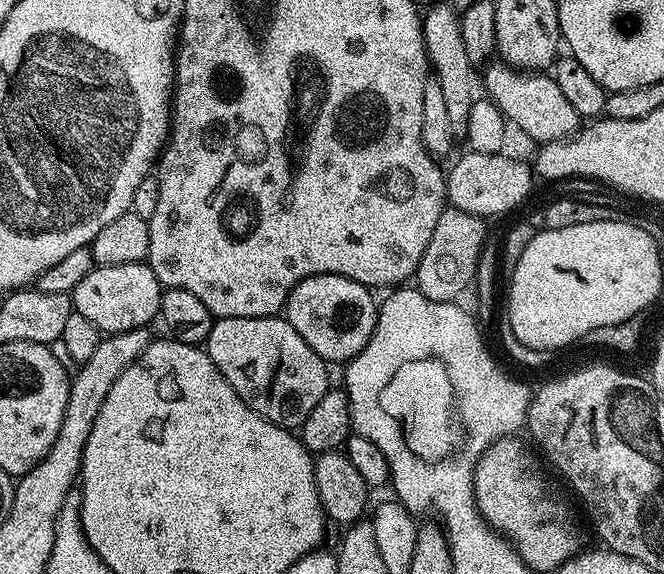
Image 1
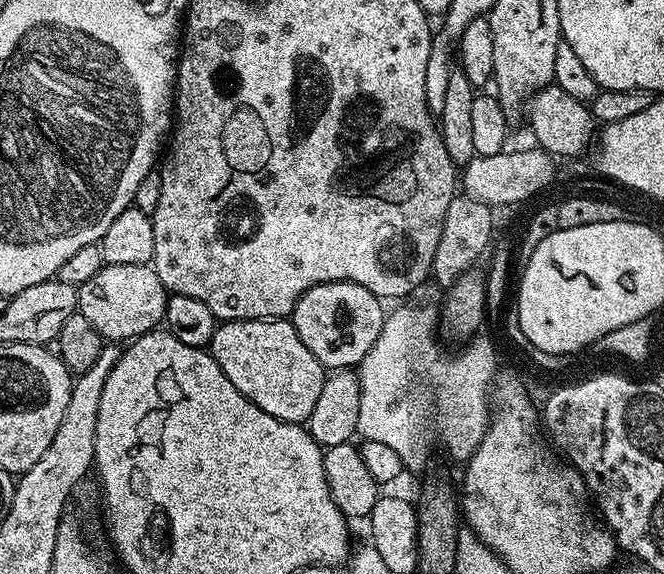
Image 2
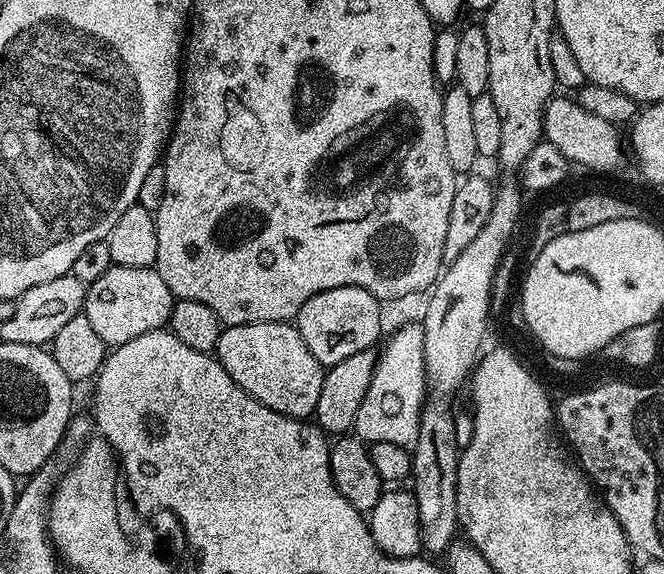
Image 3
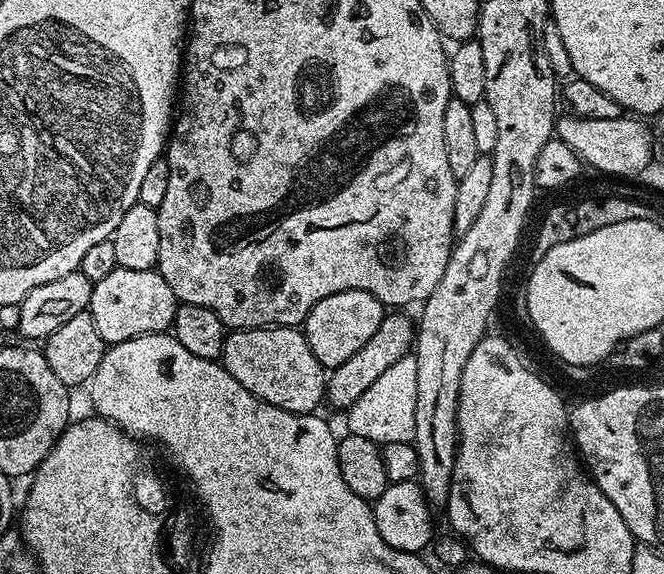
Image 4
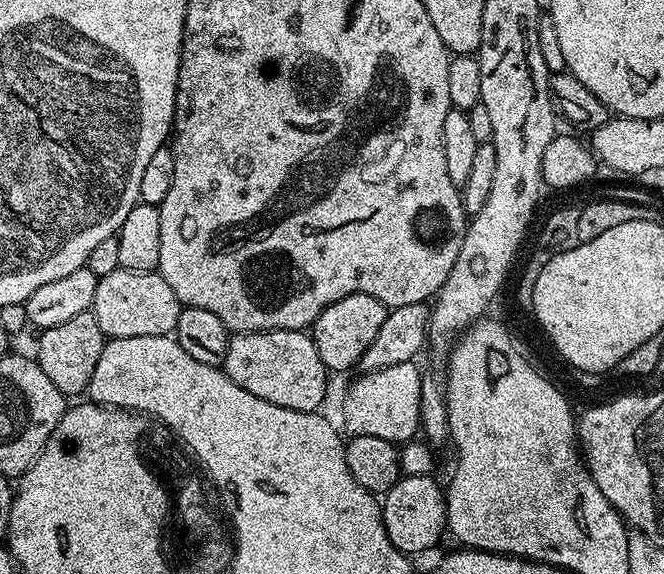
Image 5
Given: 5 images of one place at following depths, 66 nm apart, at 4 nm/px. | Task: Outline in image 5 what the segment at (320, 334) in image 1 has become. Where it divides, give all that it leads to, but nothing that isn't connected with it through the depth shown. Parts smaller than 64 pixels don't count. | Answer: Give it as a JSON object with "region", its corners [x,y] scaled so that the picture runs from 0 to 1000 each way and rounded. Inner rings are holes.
{"region":[[[527,512],[483,540],[467,573],[467,584],[489,641],[502,650],[518,648],[523,641],[535,643],[545,617],[551,617],[551,603],[563,596],[584,545],[586,538],[569,526],[569,519],[557,519],[551,512]]]}

